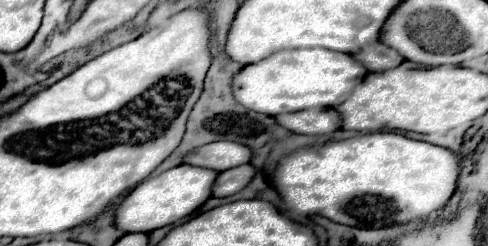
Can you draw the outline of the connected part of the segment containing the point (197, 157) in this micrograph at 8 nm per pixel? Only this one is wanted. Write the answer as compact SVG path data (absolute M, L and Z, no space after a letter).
M228 140L198 146L192 152L188 152L182 160L182 164L200 166L200 168L226 166L226 168L214 168L218 172L234 168L236 164L248 164L248 162L250 162L250 148L244 148L242 144L228 142Z

